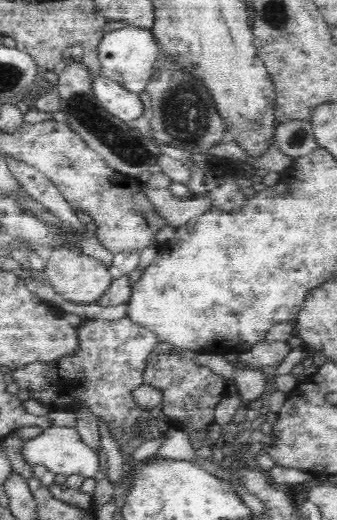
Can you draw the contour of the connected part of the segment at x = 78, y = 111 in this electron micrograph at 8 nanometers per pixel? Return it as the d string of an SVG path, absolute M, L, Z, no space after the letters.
M85 57L80 61L70 59L70 63L59 73L59 81L56 84L61 111L67 116L67 122L71 124L71 128L114 170L121 175L136 177L140 172L148 170L152 164L157 164L163 155L162 148L155 137L149 138L135 126L112 118L111 114L99 104L94 91L94 82L98 78L98 74L88 68Z

